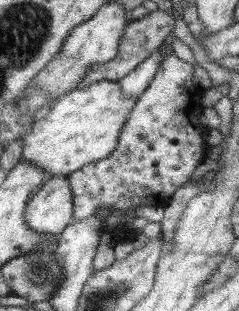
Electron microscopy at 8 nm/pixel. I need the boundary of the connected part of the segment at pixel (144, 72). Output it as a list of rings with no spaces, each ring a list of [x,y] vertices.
[[[163,45],[159,46],[149,58],[143,60],[143,63],[140,63],[134,71],[116,81],[120,84],[123,93],[128,97],[135,97],[137,100],[138,96],[153,80],[155,73],[157,73],[157,67],[159,67],[159,61],[161,61],[161,53],[163,53]]]

